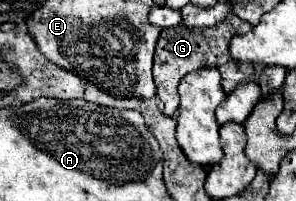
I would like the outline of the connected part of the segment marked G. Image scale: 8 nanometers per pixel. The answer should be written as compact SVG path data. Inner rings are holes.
M228 16L230 22L218 22L214 26L208 26L208 28L188 28L186 24L178 24L178 26L172 26L172 28L164 28L160 32L160 38L156 42L156 52L154 52L154 82L156 82L156 96L162 100L164 104L164 112L168 116L174 116L176 108L178 108L178 84L180 80L192 72L192 70L198 70L198 68L218 68L220 74L222 74L222 88L226 94L230 94L240 82L244 80L256 80L256 72L254 72L254 66L250 62L240 62L236 58L232 58L228 46L230 46L230 40L236 36L236 34L244 34L248 32L252 26L240 18L232 18Z

